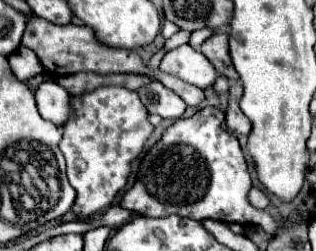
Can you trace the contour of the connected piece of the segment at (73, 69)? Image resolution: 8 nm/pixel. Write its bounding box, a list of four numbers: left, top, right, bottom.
[21,17,205,107]

